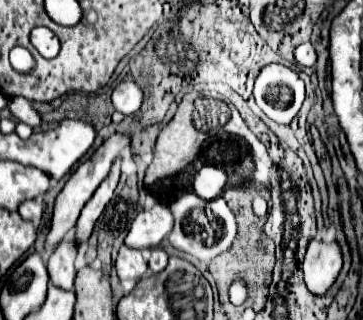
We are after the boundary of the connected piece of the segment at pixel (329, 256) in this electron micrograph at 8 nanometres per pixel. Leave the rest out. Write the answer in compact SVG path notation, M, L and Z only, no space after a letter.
M311 239L303 261L307 289L315 295L323 295L337 279L341 265L341 247L337 241Z

